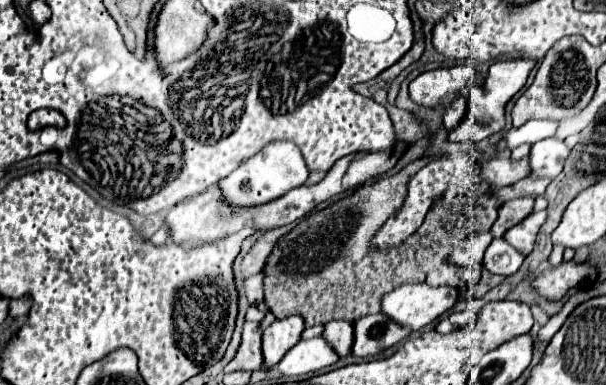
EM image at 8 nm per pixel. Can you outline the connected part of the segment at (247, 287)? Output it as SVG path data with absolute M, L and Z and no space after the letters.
M261 274L247 278L243 284L243 292L245 292L245 298L249 304L259 306L263 302L263 278L261 278Z

